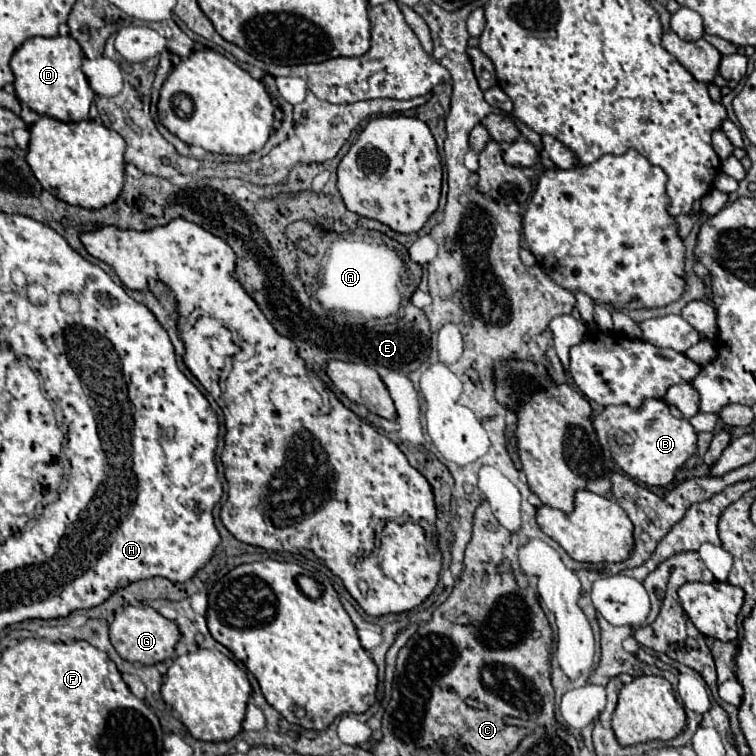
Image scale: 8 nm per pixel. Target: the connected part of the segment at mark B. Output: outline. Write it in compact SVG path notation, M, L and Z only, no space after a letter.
M645 399L639 409L627 405L605 407L593 419L599 441L605 441L613 461L625 475L641 485L665 487L673 481L675 471L697 451L697 435L687 419L671 415L669 407L661 399Z

